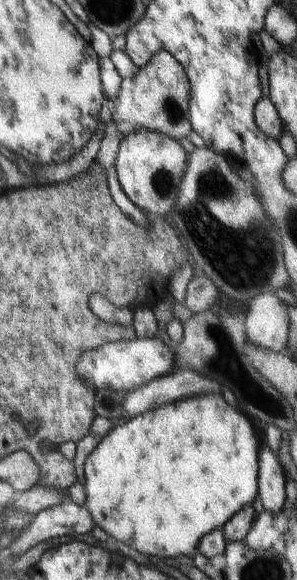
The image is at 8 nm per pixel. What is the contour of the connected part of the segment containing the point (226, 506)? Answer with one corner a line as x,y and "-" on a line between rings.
220,394
204,395
204,397
190,397
182,399
178,403
170,403
164,407
153,408
152,411
126,418
122,423
118,423
104,436
104,439
96,446
96,449
88,455
84,464
86,500
83,503
88,513
92,516
95,525
102,531
108,533
109,537
114,537
126,545
130,545
152,557
160,557
162,560
167,557
182,557
182,555
193,556
198,551
200,538
216,528
221,528
229,519
233,518
244,506
252,504
256,499
258,491
257,479
259,470
259,447
262,441
261,432
250,423
252,419
244,417
240,411
230,407

